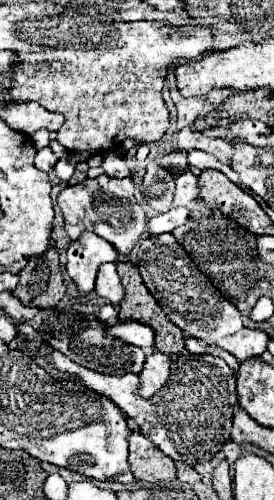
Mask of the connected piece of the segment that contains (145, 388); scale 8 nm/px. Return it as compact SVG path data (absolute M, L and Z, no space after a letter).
M152 352L146 362L144 368L140 372L140 396L142 398L150 398L154 396L154 392L158 392L164 382L168 380L170 374L170 358L162 352Z

